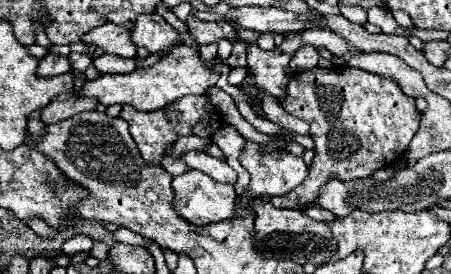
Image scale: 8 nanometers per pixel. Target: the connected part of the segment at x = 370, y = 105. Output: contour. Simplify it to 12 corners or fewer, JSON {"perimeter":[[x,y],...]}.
{"perimeter":[[353,67],[295,73],[281,107],[311,125],[315,203],[331,175],[395,165],[419,129],[399,83]]}

